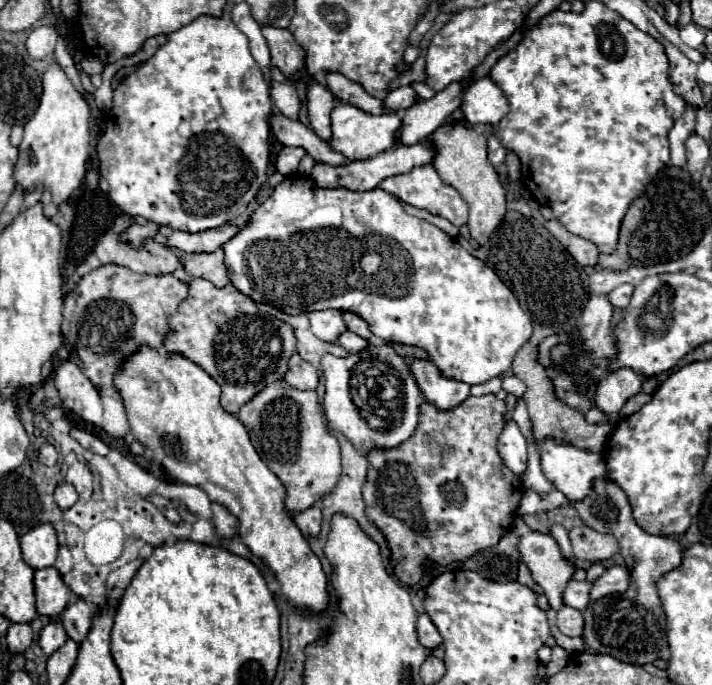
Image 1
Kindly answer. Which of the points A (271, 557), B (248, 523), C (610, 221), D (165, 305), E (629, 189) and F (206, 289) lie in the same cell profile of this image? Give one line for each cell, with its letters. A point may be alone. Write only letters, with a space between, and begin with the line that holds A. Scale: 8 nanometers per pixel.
A B
C E
D
F

